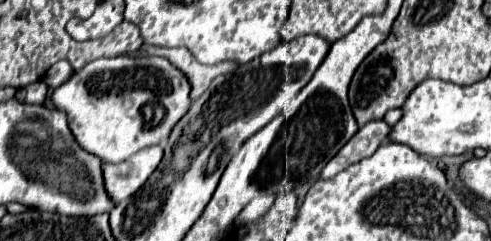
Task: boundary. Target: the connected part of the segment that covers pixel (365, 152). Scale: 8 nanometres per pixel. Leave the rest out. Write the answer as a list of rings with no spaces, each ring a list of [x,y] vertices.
[[[372,120],[362,126],[356,136],[324,166],[322,170],[322,178],[332,178],[338,172],[342,172],[344,168],[348,168],[350,164],[360,162],[362,158],[368,158],[376,152],[376,148],[382,144],[384,138],[388,138],[390,134],[390,126],[381,120]]]

